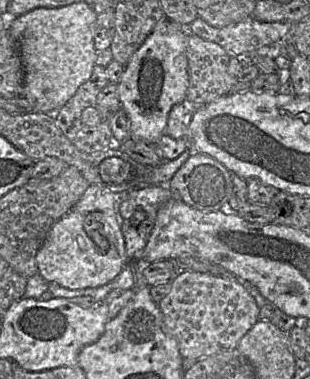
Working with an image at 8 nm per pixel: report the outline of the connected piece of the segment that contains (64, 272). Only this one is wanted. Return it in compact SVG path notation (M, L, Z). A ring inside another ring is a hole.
M90 184L78 202L53 224L36 254L38 274L47 283L56 283L67 289L95 288L116 278L127 265L125 241L114 212L115 193L96 184Z

